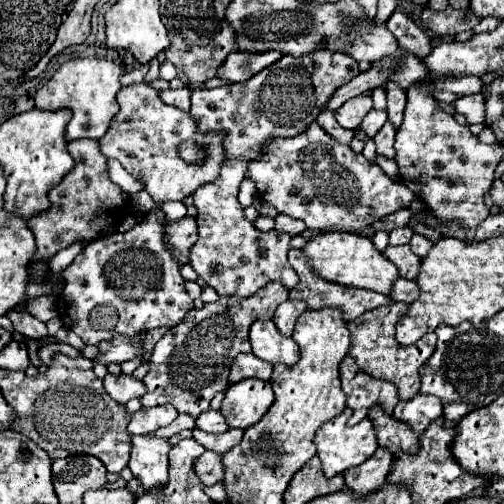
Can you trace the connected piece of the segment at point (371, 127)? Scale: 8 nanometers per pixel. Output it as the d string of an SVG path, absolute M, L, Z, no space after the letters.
M372 109L372 111L364 117L364 123L360 123L360 129L362 129L364 133L368 133L368 137L374 137L386 121L388 121L388 113L386 113L386 111Z

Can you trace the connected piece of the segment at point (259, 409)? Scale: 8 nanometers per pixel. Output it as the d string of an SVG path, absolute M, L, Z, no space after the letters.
M244 379L226 389L226 397L222 401L220 411L230 423L230 427L246 429L260 421L272 401L274 391L268 381Z

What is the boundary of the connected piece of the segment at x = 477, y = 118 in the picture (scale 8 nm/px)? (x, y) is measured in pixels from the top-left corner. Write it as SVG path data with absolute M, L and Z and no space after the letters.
M464 95L454 103L456 111L466 117L468 123L484 123L484 97L482 95Z

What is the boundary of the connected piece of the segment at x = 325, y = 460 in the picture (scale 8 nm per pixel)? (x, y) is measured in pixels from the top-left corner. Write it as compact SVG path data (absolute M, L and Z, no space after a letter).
M346 407L336 419L324 423L318 433L316 433L316 445L318 445L318 457L322 461L322 469L324 469L324 475L332 477L336 473L342 473L350 467L356 467L360 463L364 463L368 457L372 457L372 453L376 451L378 447L378 439L376 439L376 431L374 431L374 423L366 417L362 419L358 425L350 427L348 425L348 419L352 415L352 409Z

